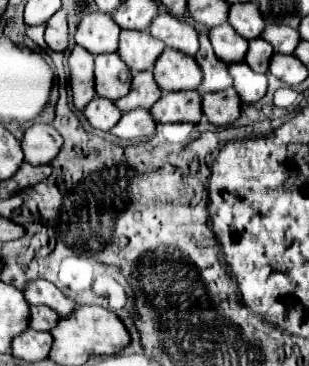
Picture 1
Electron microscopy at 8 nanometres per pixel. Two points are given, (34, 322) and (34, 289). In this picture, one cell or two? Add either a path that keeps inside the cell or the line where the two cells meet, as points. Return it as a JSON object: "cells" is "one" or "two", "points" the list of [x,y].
{"cells":"two","points":[[30,305],[45,305],[46,307],[52,308],[55,312],[57,312],[57,314],[59,314],[60,317]]}

